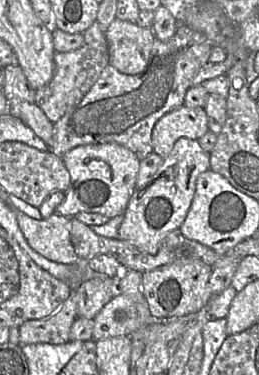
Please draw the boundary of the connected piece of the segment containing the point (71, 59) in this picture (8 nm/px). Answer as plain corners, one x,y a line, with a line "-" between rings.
94,22
84,33
84,44
79,49
55,53
54,74
50,82
36,90
35,104
52,122
57,122
69,109
78,104
109,65
109,51
105,32

